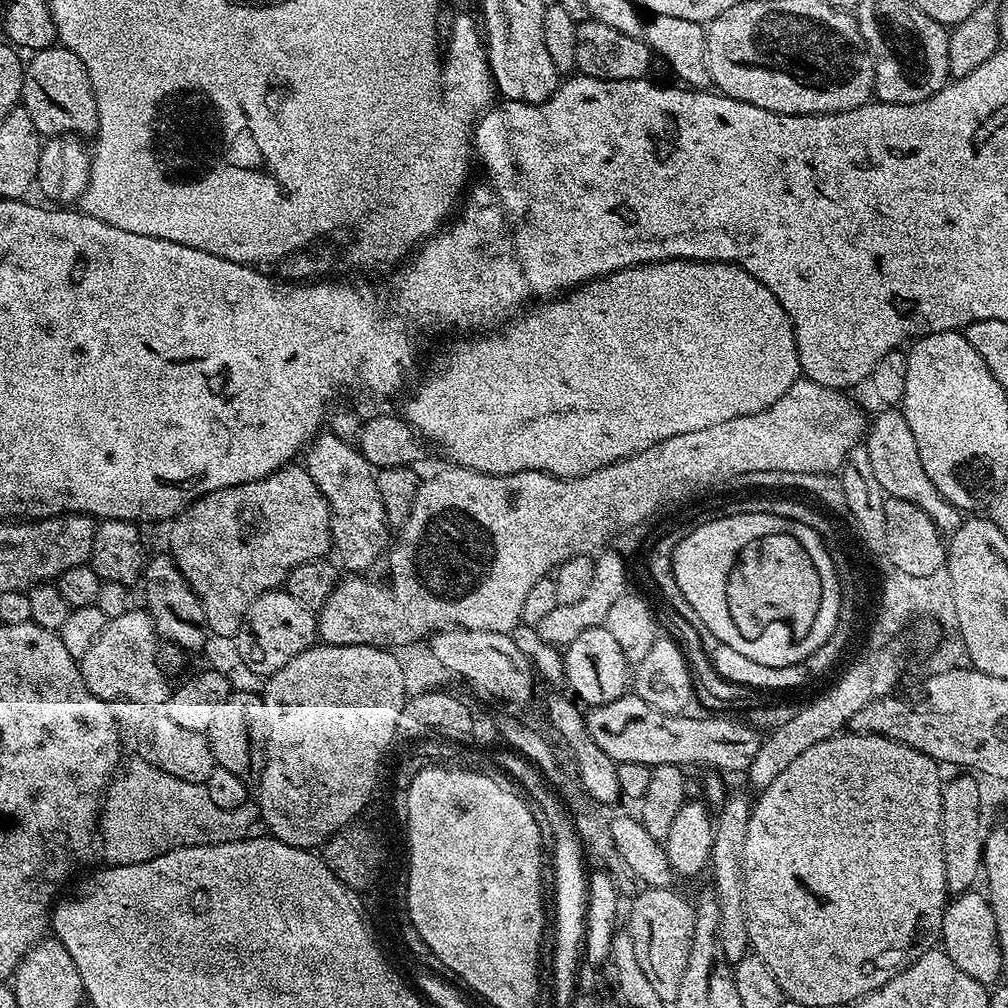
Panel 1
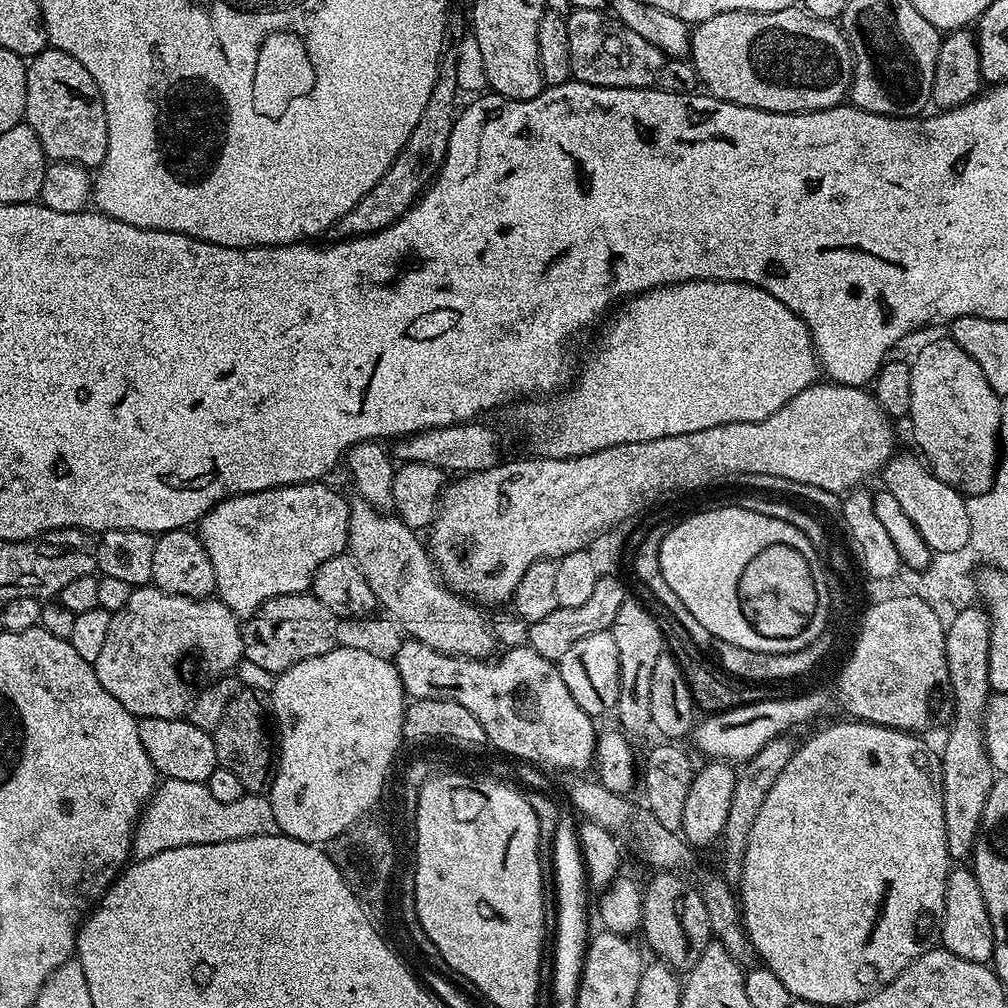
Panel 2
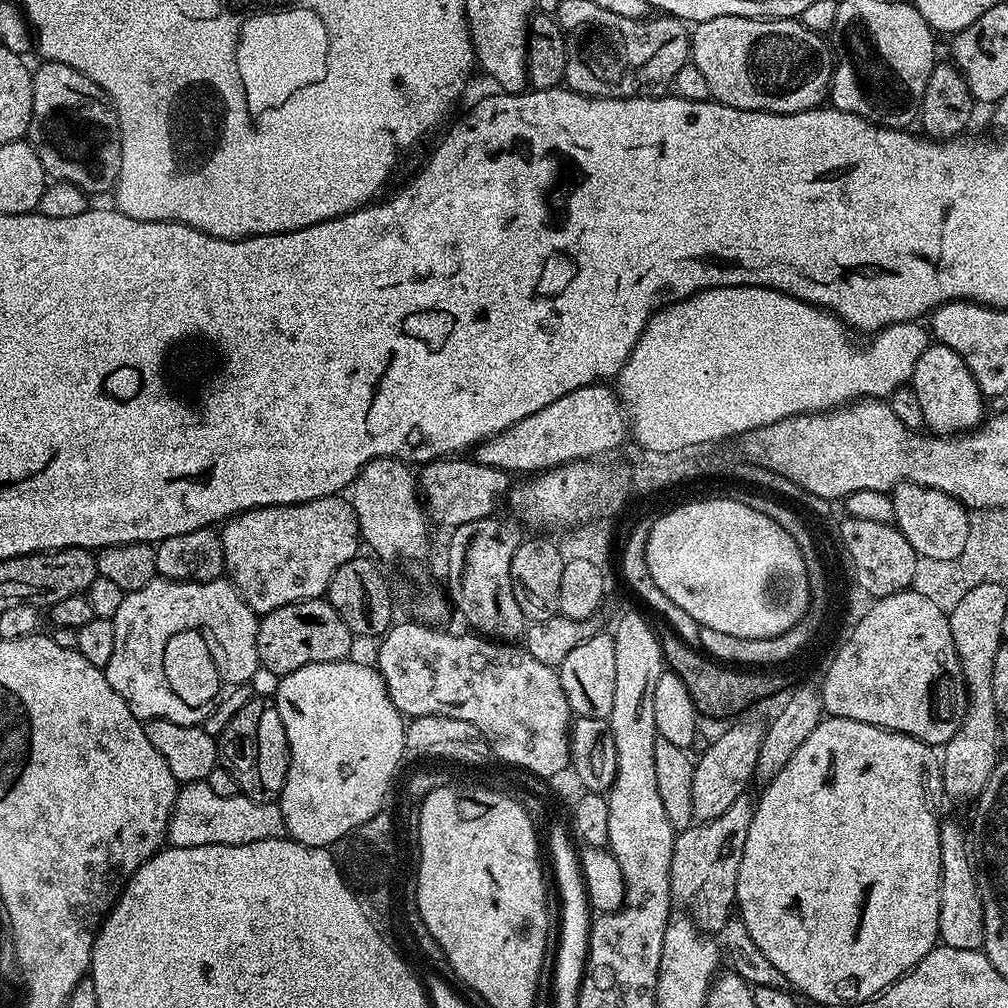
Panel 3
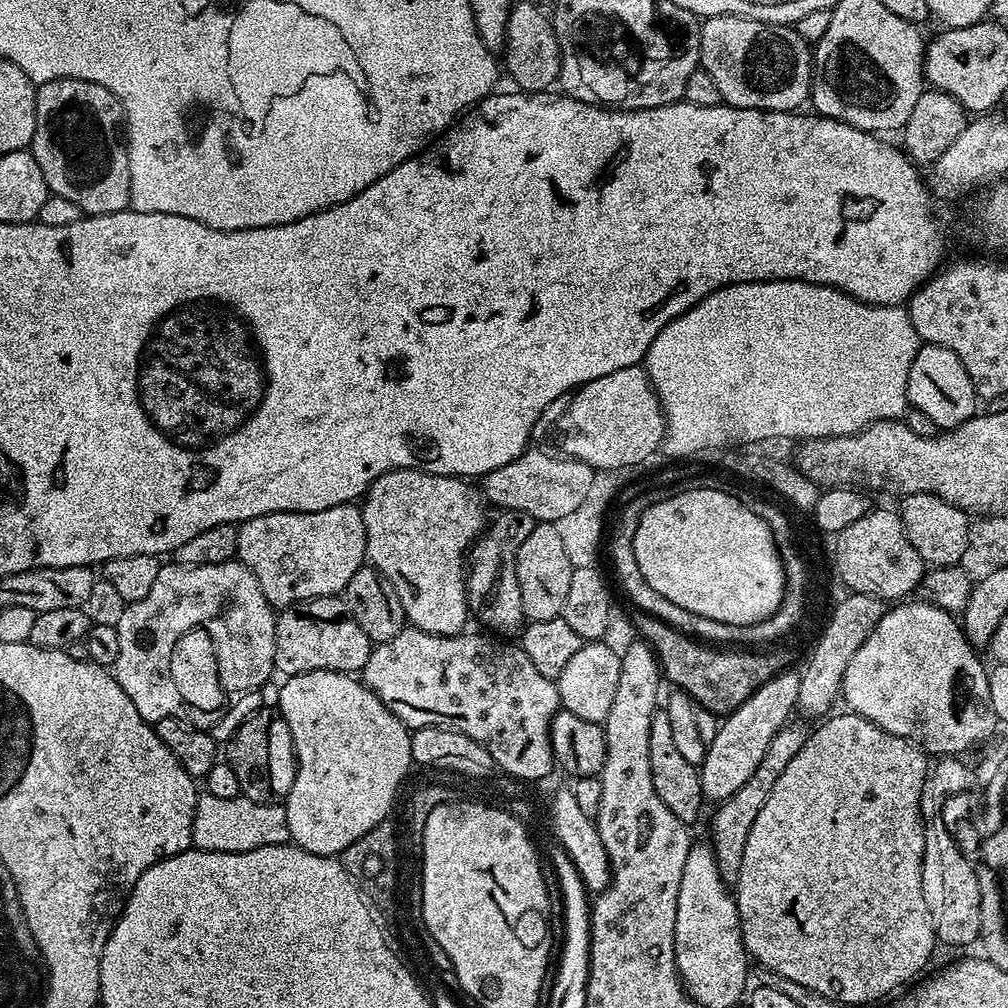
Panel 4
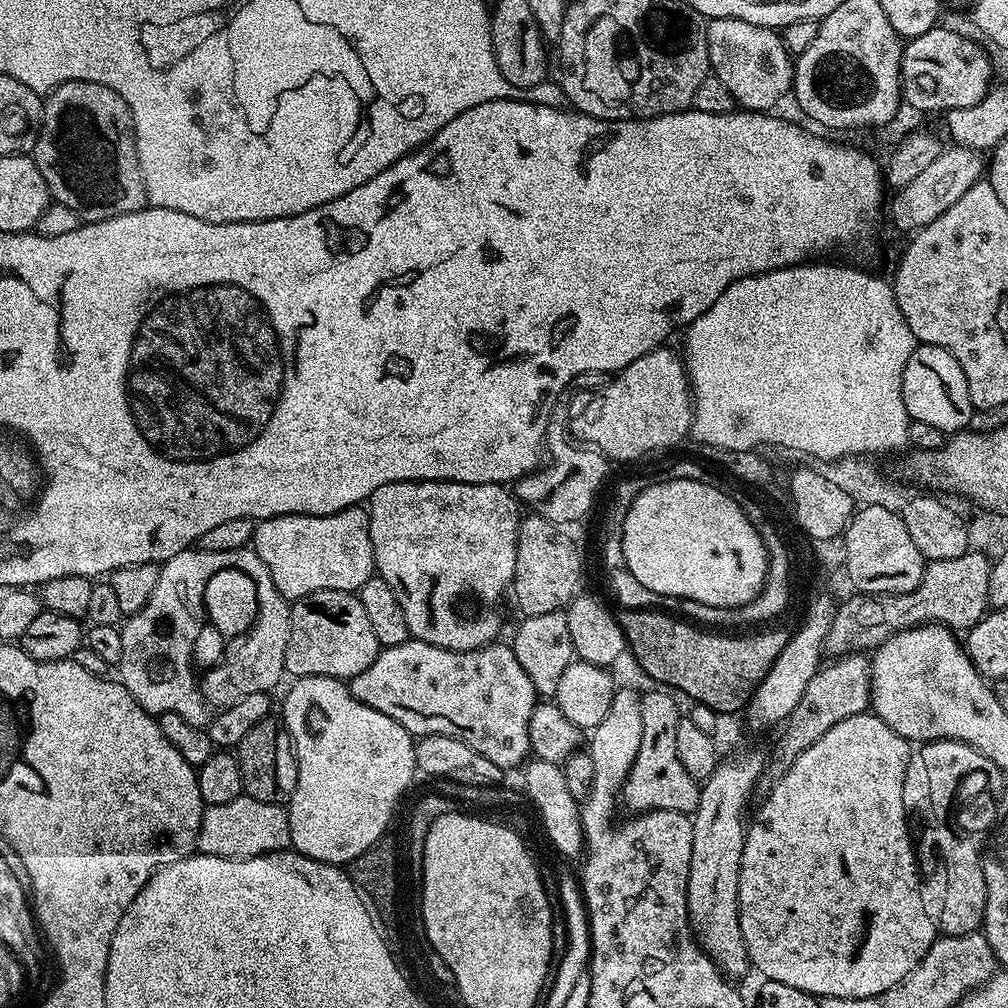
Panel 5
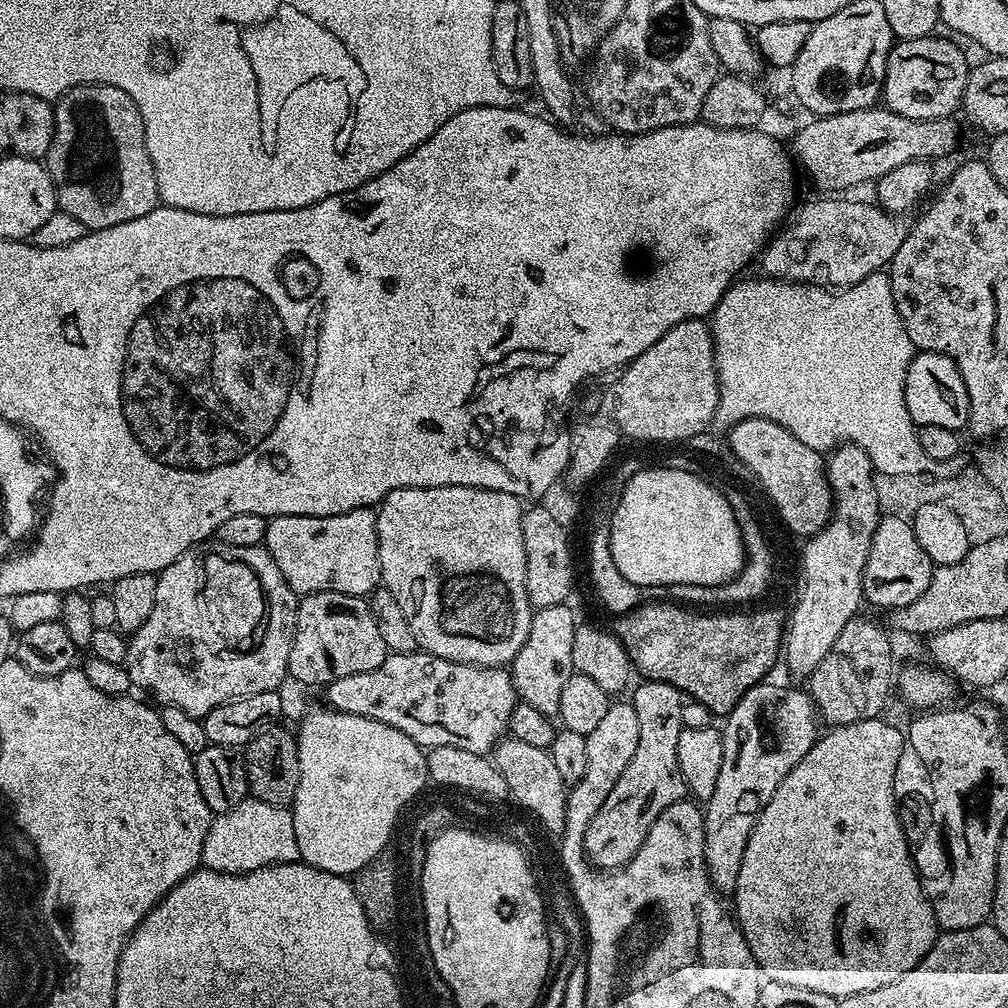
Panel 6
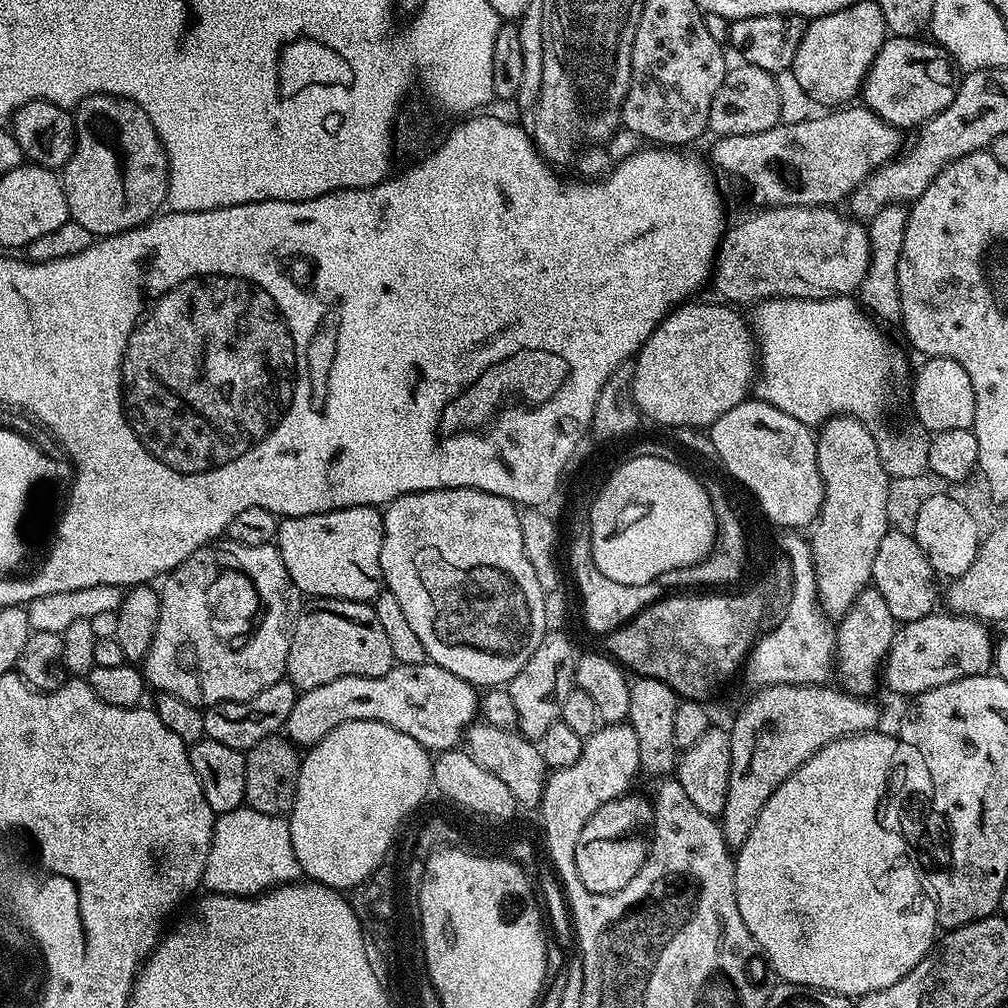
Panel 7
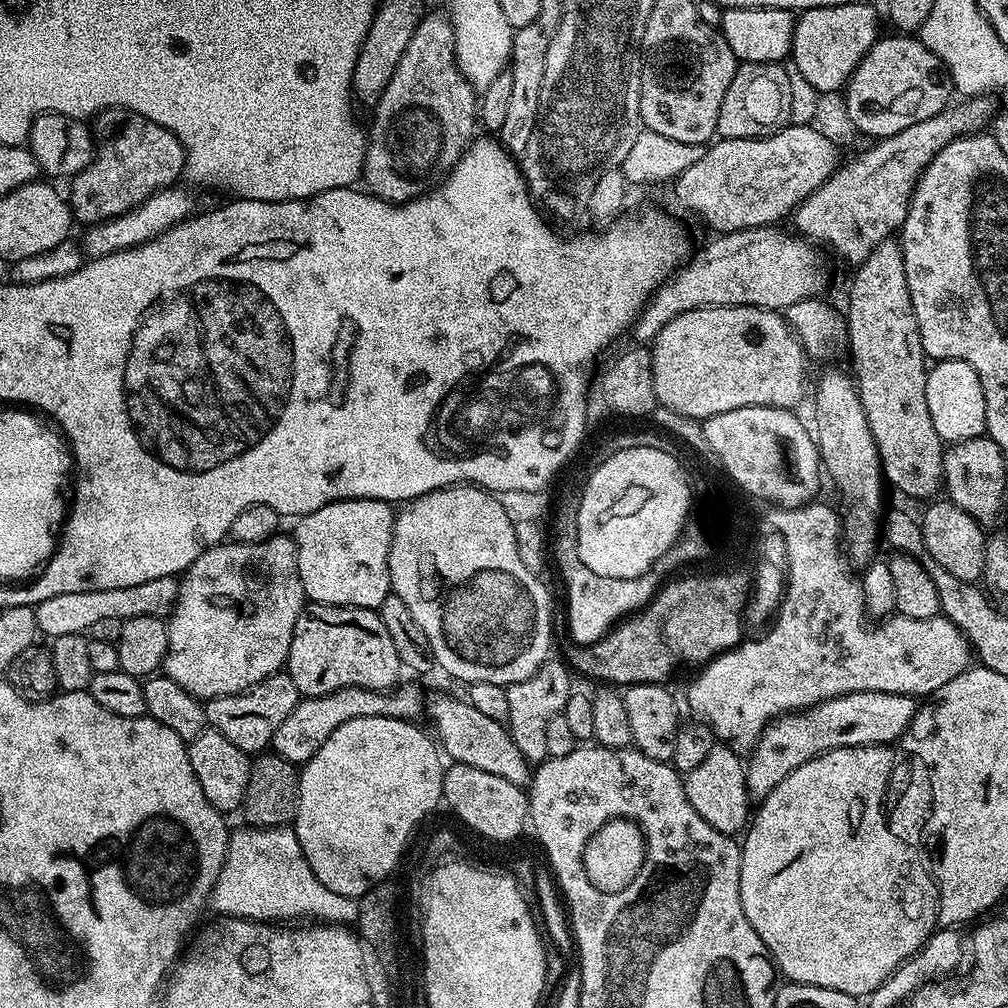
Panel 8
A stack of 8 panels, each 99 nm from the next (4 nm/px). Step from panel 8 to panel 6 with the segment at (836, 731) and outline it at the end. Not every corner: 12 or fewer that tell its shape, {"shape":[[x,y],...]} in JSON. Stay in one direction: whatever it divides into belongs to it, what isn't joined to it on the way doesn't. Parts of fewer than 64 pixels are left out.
{"shape":[[754,685],[723,721],[704,861],[735,893],[774,790],[817,742],[803,687]]}

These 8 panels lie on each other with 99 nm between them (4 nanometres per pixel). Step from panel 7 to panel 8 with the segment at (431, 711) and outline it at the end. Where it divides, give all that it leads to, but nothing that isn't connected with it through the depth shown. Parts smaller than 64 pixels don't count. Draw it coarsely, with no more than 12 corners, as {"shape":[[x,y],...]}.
{"shape":[[416,684],[306,696],[274,730],[275,755],[303,766],[346,722],[417,719]]}

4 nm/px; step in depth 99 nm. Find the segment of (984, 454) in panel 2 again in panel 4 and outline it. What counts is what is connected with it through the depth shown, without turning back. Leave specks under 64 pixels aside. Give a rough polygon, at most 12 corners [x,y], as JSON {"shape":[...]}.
{"shape":[[921,346],[908,403],[940,430],[978,412],[954,350]]}

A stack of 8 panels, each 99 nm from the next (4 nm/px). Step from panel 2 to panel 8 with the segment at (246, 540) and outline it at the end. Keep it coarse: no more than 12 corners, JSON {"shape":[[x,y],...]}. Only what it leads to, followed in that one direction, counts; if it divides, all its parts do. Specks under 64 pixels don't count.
{"shape":[[339,500],[299,517],[305,597],[379,609],[396,512]]}

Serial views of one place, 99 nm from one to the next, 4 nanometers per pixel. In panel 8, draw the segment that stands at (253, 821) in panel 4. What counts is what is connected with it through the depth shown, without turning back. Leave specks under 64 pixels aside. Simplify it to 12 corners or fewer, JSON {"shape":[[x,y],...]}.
{"shape":[[292,826],[228,837],[213,913],[348,926]]}

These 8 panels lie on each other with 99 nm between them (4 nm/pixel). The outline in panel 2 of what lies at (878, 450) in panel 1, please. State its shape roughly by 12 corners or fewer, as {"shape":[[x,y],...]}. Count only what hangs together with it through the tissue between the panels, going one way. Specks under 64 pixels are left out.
{"shape":[[893,454],[883,491],[933,554],[968,544],[964,493]]}

